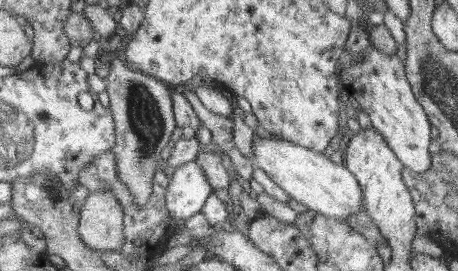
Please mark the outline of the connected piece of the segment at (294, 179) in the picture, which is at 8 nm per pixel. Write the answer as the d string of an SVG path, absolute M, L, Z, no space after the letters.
M254 137L253 162L293 199L306 205L310 210L322 212L337 220L348 221L348 217L352 213L358 214L358 212L366 211L363 190L356 175L350 171L346 162L344 165L334 163L324 153L290 142L284 137L277 138Z

